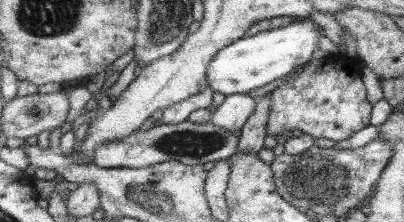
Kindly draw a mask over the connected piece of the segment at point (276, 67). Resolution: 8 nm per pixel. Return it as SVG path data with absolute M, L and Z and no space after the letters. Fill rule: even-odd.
M299 19L291 25L261 31L251 37L243 37L235 41L233 45L227 45L227 49L219 51L211 69L209 69L209 81L211 89L215 93L223 95L245 95L251 89L259 89L267 83L273 83L277 79L287 77L289 73L295 73L297 67L303 67L311 61L313 51L317 51L319 37L323 35L323 29L311 19Z

